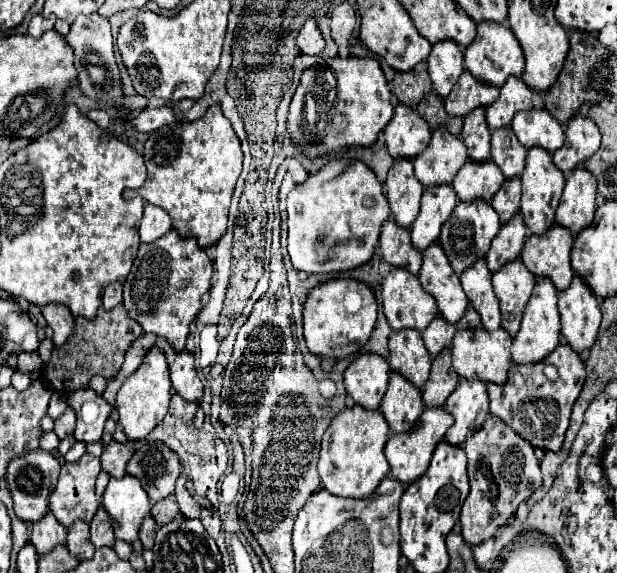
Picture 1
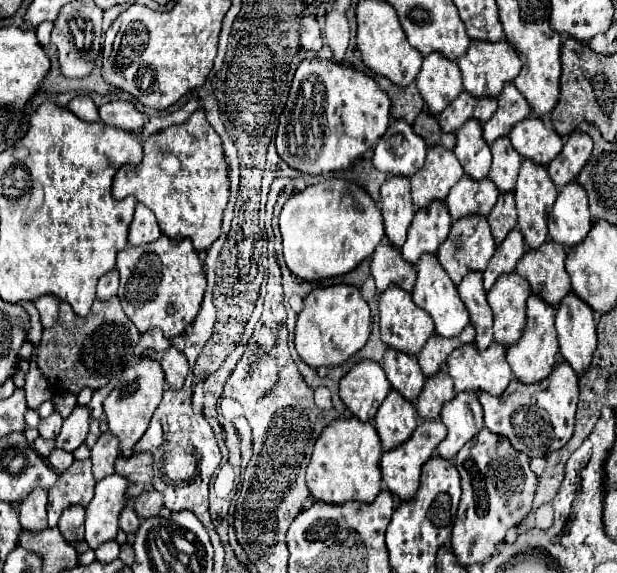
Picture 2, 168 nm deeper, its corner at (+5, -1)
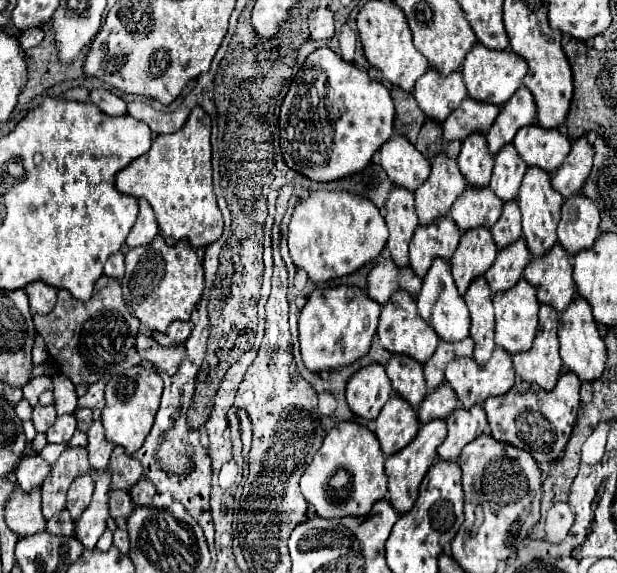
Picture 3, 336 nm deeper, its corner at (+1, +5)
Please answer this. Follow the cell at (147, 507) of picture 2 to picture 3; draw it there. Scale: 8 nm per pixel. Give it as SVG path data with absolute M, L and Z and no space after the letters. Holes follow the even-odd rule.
M143 478L129 490L129 494L131 494L131 500L135 506L153 506L153 496L157 494L157 490L151 480Z

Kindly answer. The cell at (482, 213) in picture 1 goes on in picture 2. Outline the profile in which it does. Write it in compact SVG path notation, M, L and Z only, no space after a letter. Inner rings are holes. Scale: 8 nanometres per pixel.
M471 216L457 220L451 226L449 238L439 248L437 258L455 286L461 284L469 272L483 272L495 252L495 240L491 236L487 218Z

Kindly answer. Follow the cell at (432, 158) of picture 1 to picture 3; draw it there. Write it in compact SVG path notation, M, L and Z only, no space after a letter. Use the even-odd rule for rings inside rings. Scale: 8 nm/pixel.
M437 154L431 162L431 174L415 190L415 208L419 224L431 224L439 216L447 216L455 198L465 190L467 180L459 174L457 160Z

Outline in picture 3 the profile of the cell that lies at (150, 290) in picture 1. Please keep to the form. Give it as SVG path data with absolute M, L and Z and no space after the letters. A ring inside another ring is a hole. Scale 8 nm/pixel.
M157 234L151 244L131 248L125 254L125 276L121 286L125 302L133 308L131 314L149 330L163 332L171 322L191 318L191 312L203 296L205 270L189 242L169 246L165 238Z

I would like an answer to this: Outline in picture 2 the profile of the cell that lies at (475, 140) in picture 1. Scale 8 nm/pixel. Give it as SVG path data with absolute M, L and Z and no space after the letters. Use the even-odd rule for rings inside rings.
M469 120L457 132L455 156L463 164L463 170L473 180L487 178L491 168L491 150L489 144L481 136L481 124L477 120Z

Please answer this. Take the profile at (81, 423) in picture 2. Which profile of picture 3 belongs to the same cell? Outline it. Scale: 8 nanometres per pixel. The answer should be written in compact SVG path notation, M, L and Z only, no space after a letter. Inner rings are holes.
M63 414L55 420L55 424L47 430L47 442L69 442L77 430L75 414Z

